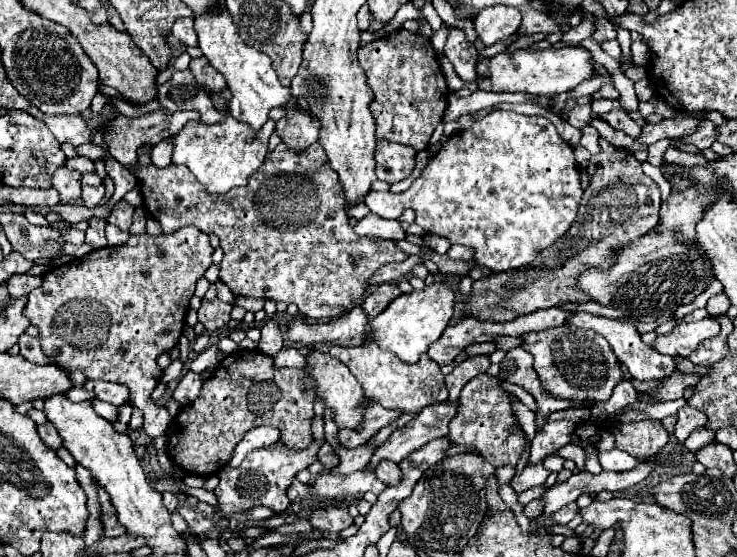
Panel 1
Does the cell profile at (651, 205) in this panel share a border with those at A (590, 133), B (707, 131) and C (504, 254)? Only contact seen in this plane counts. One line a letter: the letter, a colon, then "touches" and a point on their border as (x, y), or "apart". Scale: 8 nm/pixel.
A: touches (600, 147)
B: apart
C: touches (551, 245)

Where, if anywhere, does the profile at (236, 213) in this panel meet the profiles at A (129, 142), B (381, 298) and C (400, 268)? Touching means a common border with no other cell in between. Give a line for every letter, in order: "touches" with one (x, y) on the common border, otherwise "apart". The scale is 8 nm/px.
A: touches (137, 163)
B: touches (365, 295)
C: touches (382, 266)

